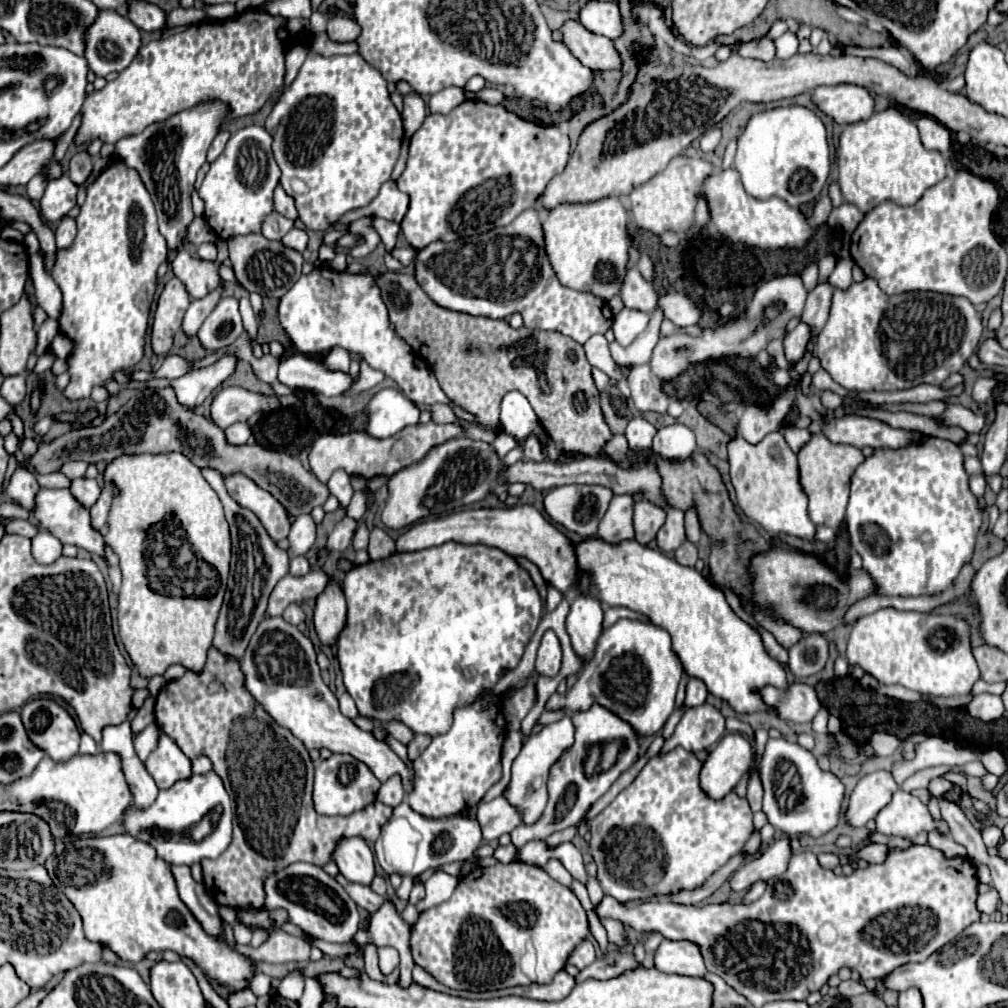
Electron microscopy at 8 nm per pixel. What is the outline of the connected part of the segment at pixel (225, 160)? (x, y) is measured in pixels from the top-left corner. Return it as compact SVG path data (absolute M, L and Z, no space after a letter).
M248 126L230 136L226 150L210 164L198 190L206 204L204 218L220 238L260 232L260 224L272 208L272 192L278 186L280 170L272 156L272 138L260 126Z

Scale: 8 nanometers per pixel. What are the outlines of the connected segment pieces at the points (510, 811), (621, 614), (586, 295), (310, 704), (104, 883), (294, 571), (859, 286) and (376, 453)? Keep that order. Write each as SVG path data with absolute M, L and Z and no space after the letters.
M498 796L490 802L480 802L476 808L476 820L482 826L484 840L500 838L504 832L512 832L514 826L522 824L522 814L506 802L504 796Z
M625 607L608 608L604 612L603 630L612 626L612 624L616 623L621 618L650 622L646 616Z
M534 208L524 210L512 224L488 230L486 234L454 242L432 242L418 252L414 264L422 290L448 310L488 318L506 318L512 312L520 312L524 326L558 330L580 344L592 334L604 334L612 326L608 302L590 292L570 290L558 282L544 252L542 220Z
M280 616L264 618L246 648L242 670L246 674L246 688L252 696L280 726L288 728L298 740L302 740L308 750L328 748L330 752L350 754L364 762L380 782L398 774L406 794L410 794L414 788L412 768L396 752L392 752L388 744L376 740L370 732L360 730L350 718L340 714L336 696L320 678L314 646L296 626L288 624Z
M130 834L58 840L56 852L46 860L46 870L54 886L58 886L80 912L86 938L106 944L122 960L142 960L148 950L174 950L180 956L192 958L222 998L248 986L246 980L252 976L250 958L234 952L224 940L202 930L178 898L168 864L154 854L148 842L138 842L138 838L130 838Z
M296 556L290 560L290 574L292 576L304 576L310 572L310 564L304 556Z
M874 278L852 282L850 288L834 290L830 318L818 336L816 356L822 368L842 388L852 392L868 390L904 390L918 384L942 384L952 372L958 372L970 358L982 336L982 322L968 298L938 292L906 292L900 296L884 294Z
M434 420L426 422L426 424L416 424L416 426L408 426L404 430L400 430L398 434L390 436L390 438L370 438L370 434L362 432L362 430L354 430L354 432L346 432L346 434L322 434L316 438L316 442L310 448L310 470L312 474L320 480L320 482L328 482L328 478L332 476L332 472L336 468L346 470L350 476L362 476L366 480L376 478L376 476L390 476L396 470L400 470L402 466L414 464L418 460L424 458L424 454L436 446L442 444L450 438L462 436L464 434L464 426L460 422L448 422L448 424L438 424Z

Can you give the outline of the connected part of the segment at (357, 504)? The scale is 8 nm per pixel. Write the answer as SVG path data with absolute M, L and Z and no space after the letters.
M366 488L356 490L356 492L354 492L354 496L352 496L352 500L350 500L350 504L348 504L348 508L346 508L346 514L348 514L350 518L360 520L360 518L364 516L364 512L366 512L366 502L368 502Z

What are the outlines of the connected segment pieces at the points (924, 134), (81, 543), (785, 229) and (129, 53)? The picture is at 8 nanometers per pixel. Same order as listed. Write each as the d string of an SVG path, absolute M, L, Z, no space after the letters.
M922 116L918 118L918 130L920 130L922 142L930 150L946 152L950 148L950 130L946 130L946 126L942 126L938 120Z
M42 488L38 498L36 498L36 510L34 510L38 522L42 528L46 528L50 534L54 534L62 544L74 544L78 548L86 548L88 552L96 552L100 556L104 556L104 538L102 534L92 526L90 520L90 510L86 510L86 506L82 506L68 488L60 488L60 490L48 490Z
M728 168L728 170L720 170L718 174L710 174L706 178L706 182L702 184L702 194L706 196L706 202L710 208L710 224L732 242L758 246L764 250L802 248L806 244L806 240L812 236L812 228L800 210L790 208L780 198L758 200L758 198L746 194L736 168Z
M100 10L98 18L86 30L86 50L84 58L88 60L88 68L96 76L108 76L110 72L122 72L136 56L140 48L140 30L116 10Z

